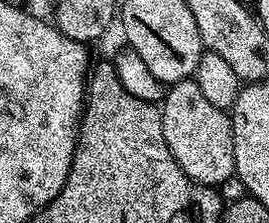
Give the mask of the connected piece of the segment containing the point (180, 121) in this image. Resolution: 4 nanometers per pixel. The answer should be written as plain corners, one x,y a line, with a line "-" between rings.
189,79
175,81
173,85
167,86
160,114
166,147
170,147
170,155
174,155
178,167
182,167
190,179
203,185
219,187
234,177
232,118
202,95
198,83

